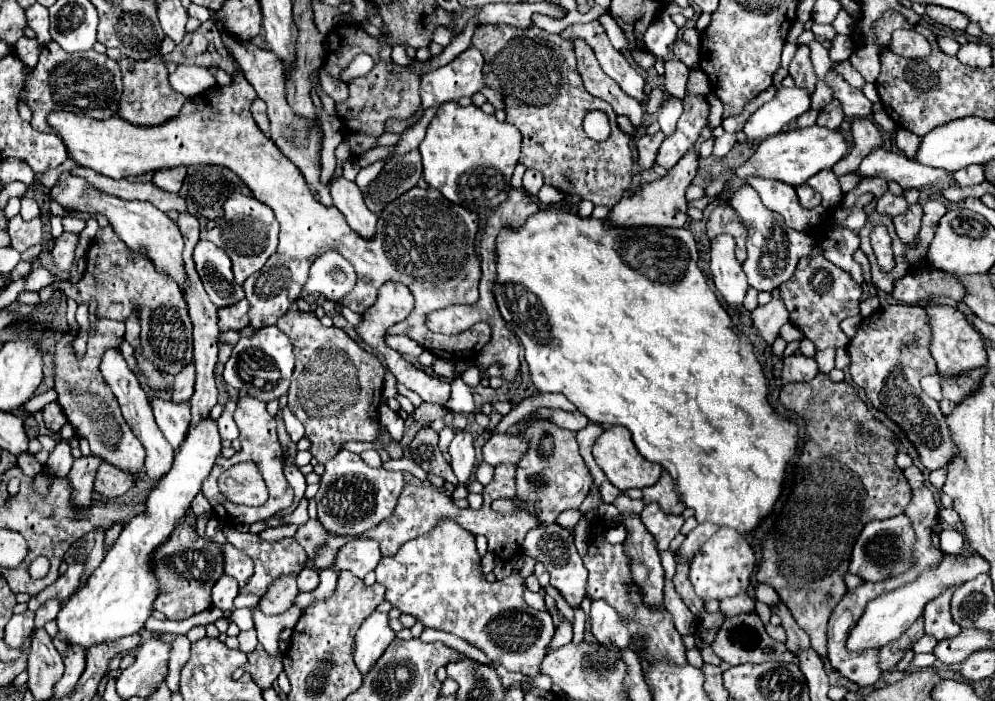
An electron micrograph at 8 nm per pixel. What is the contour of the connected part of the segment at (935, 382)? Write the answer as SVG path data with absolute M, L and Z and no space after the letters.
M928 375L928 377L922 377L920 381L922 389L936 401L942 399L942 387L940 387L940 377L938 375Z

